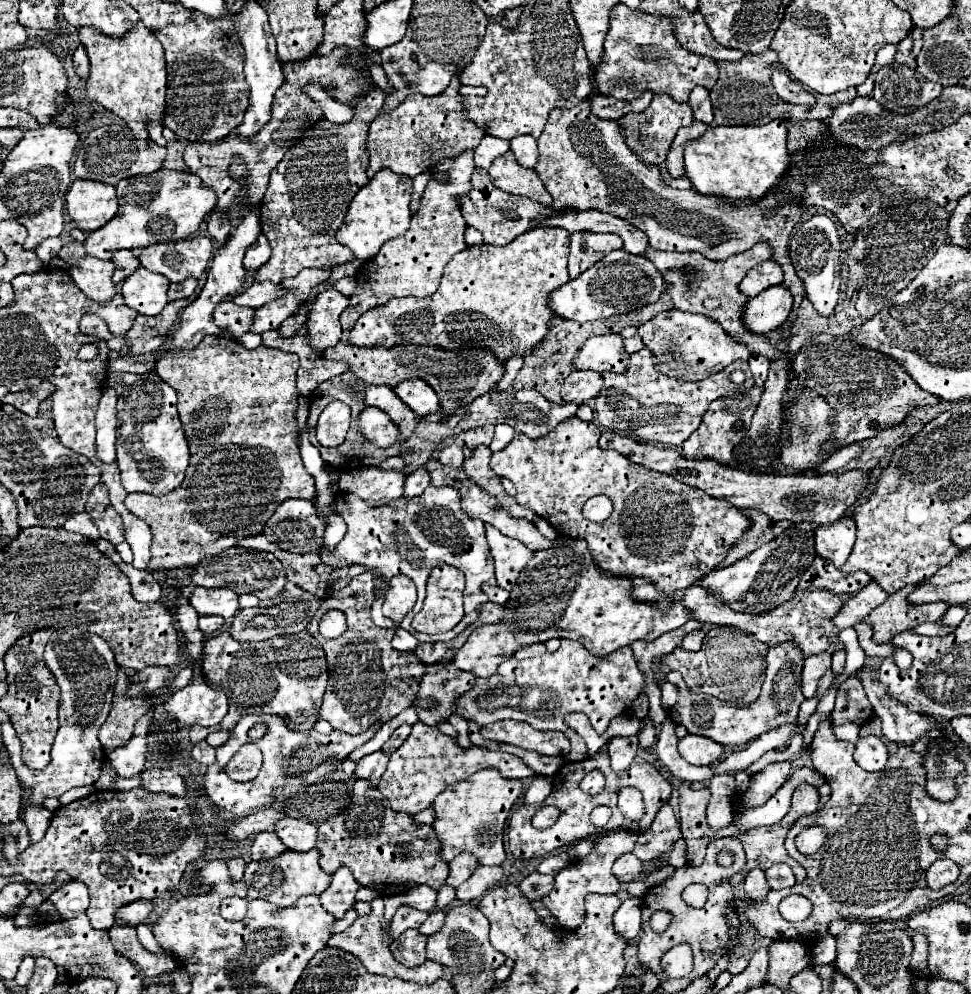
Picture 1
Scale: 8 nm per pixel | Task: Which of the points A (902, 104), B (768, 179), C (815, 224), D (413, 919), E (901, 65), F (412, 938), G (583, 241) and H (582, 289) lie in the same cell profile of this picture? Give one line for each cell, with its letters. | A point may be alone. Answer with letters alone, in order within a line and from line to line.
A E
B
C
D
F
G
H

